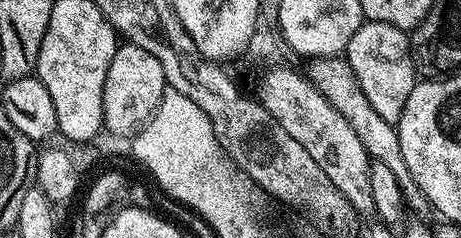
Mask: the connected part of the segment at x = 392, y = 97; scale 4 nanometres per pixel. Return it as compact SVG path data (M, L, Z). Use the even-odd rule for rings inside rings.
M363 20L362 26L348 39L344 60L355 73L360 91L364 93L380 119L396 123L408 103L408 95L416 84L414 60L410 54L407 30L397 29L388 23Z

